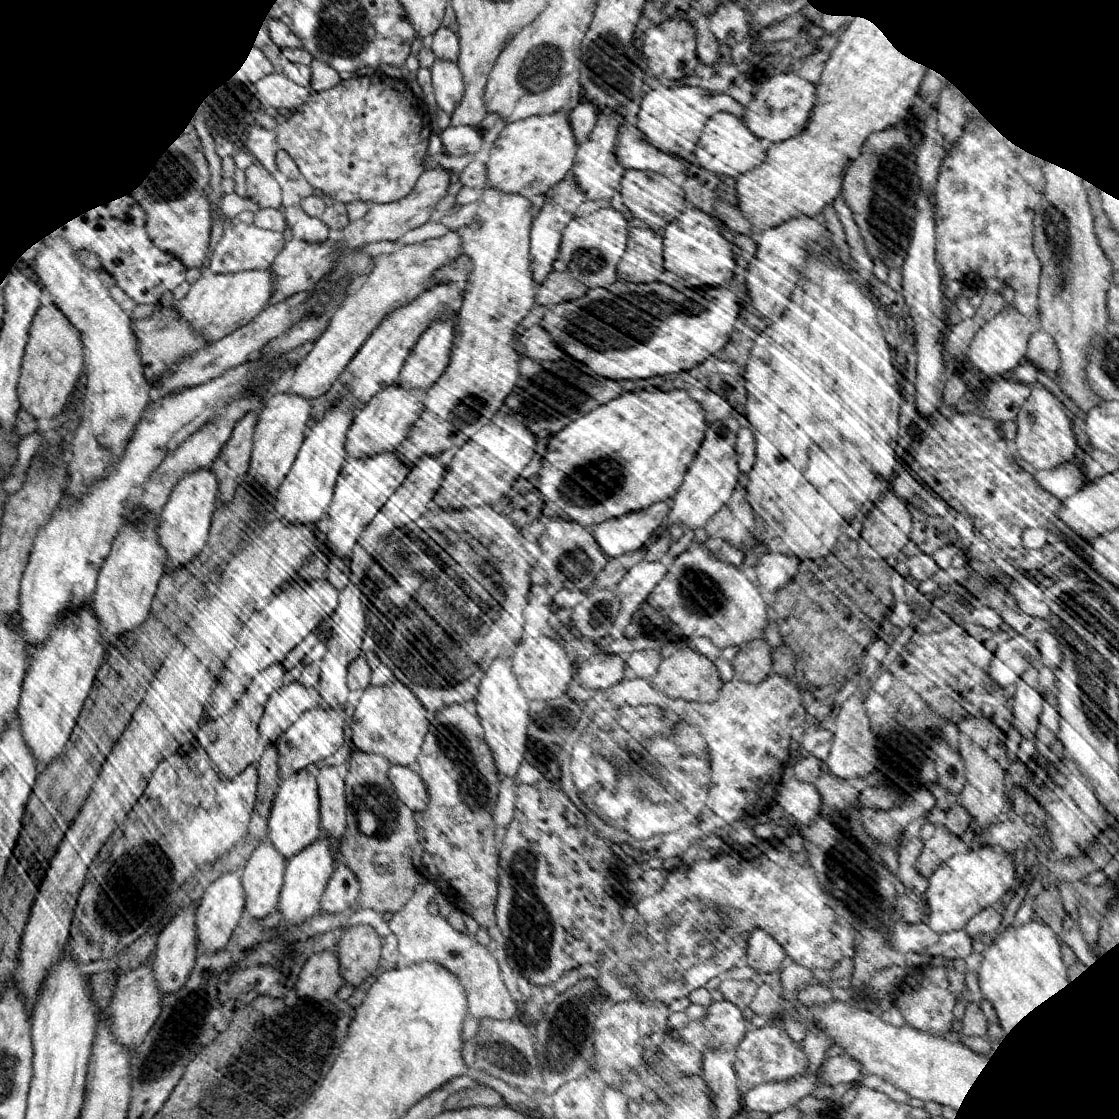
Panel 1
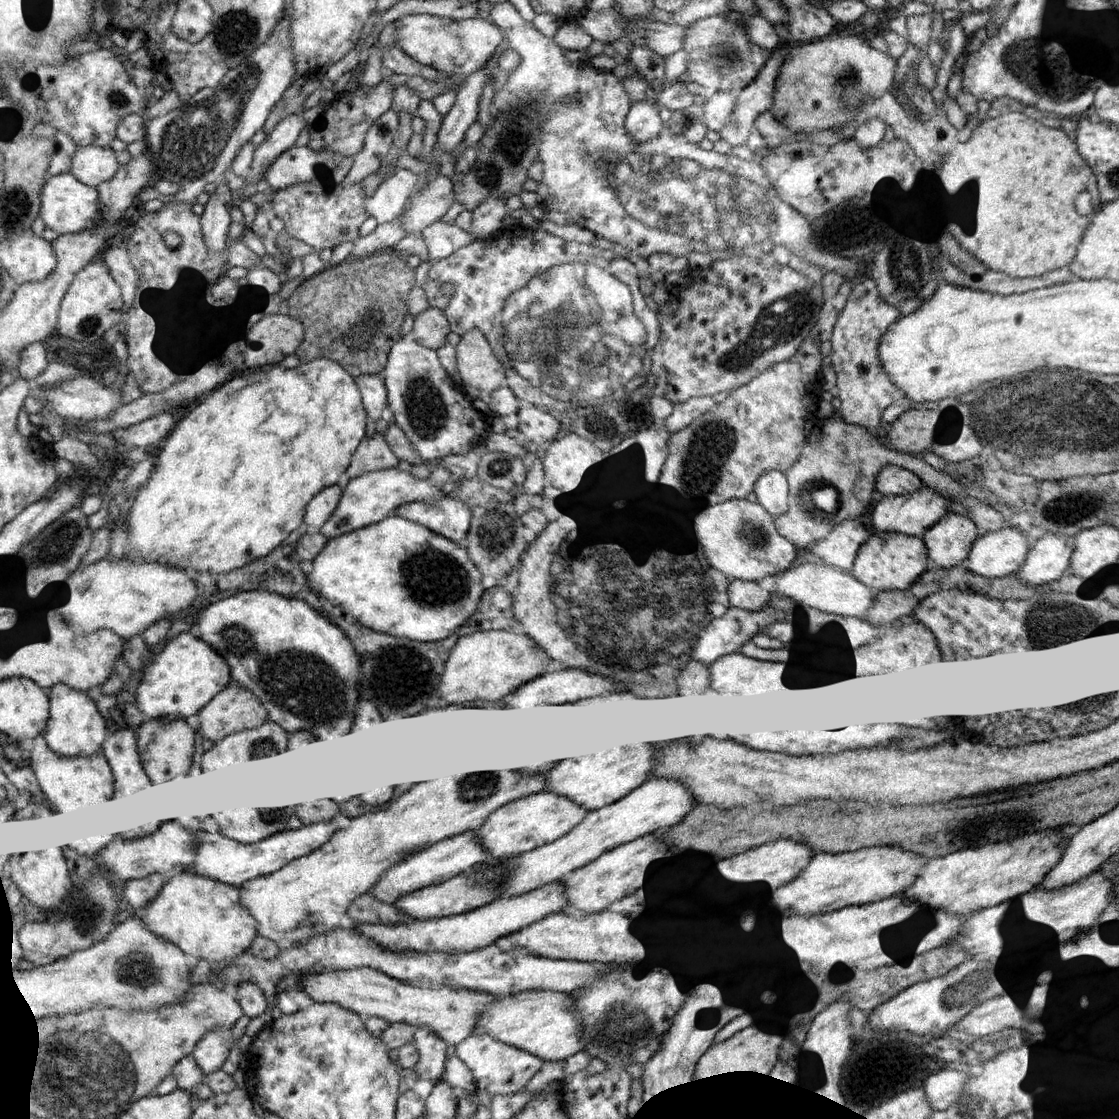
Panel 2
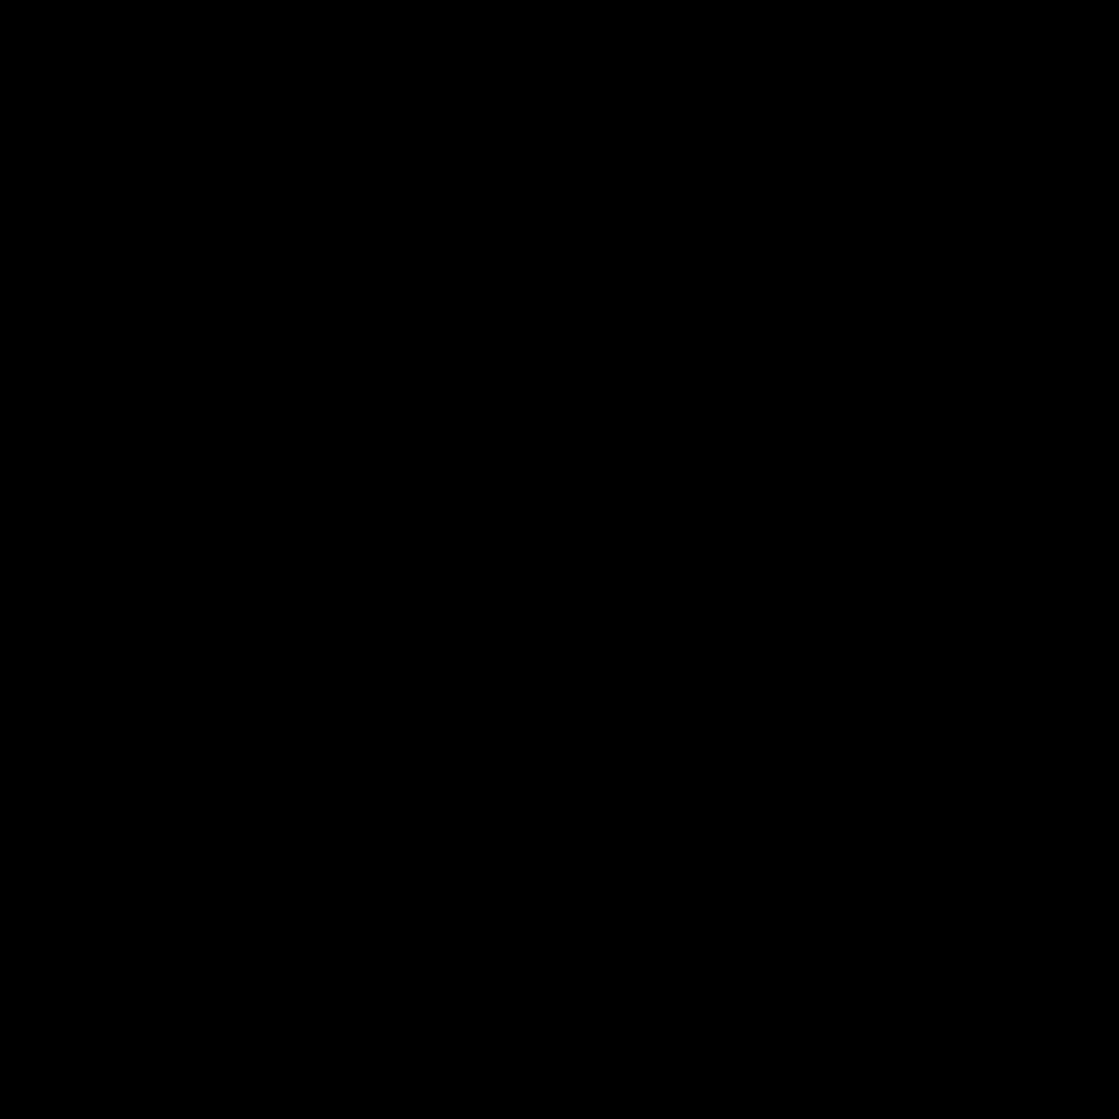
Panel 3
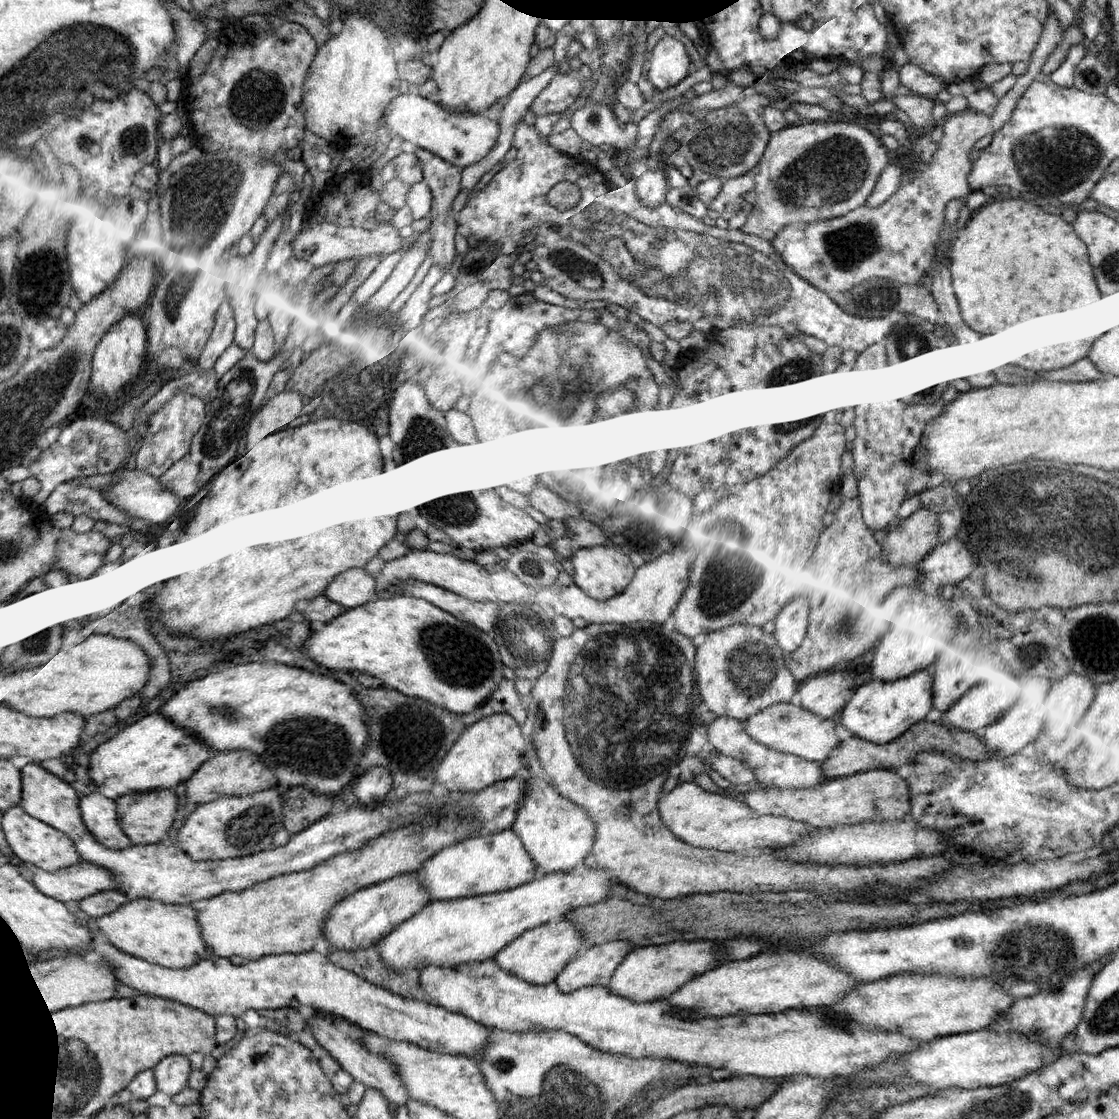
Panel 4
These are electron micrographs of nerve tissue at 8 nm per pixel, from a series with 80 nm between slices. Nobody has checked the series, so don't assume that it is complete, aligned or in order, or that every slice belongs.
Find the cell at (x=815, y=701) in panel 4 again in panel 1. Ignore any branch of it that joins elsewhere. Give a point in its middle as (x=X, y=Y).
(x=330, y=785)

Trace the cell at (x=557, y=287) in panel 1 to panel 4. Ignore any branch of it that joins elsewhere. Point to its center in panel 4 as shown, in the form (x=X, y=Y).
(x=303, y=810)

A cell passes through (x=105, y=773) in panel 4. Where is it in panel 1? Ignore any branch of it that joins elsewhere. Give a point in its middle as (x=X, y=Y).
(x=697, y=257)

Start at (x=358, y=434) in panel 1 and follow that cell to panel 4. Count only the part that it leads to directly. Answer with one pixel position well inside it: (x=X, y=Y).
(x=489, y=864)

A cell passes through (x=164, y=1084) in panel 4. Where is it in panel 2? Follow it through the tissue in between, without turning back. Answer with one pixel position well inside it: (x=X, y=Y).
(x=212, y=1052)

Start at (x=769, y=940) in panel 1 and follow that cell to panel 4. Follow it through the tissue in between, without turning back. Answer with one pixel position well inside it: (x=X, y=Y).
(x=652, y=186)

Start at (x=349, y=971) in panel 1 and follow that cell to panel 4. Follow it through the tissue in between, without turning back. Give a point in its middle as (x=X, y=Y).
(x=912, y=541)

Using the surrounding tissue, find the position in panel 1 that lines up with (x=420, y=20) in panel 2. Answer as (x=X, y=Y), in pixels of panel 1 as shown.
(x=1008, y=877)

